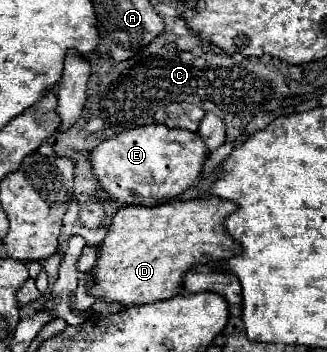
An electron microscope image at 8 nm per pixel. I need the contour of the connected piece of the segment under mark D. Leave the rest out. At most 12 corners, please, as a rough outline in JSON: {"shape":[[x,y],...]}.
{"shape":[[218,196],[120,208],[90,294],[174,298],[194,264],[242,246]]}

